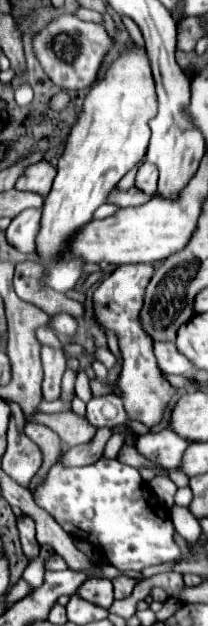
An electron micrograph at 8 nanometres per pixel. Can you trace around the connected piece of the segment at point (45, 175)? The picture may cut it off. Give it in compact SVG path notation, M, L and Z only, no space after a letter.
M36 162L24 170L20 180L16 182L16 190L30 190L46 196L54 176L56 176L56 170L48 162Z

